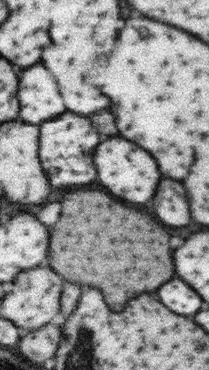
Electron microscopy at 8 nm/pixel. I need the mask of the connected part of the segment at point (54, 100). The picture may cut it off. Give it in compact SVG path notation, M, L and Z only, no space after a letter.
M42 65L22 71L22 121L40 125L64 111L56 83Z

